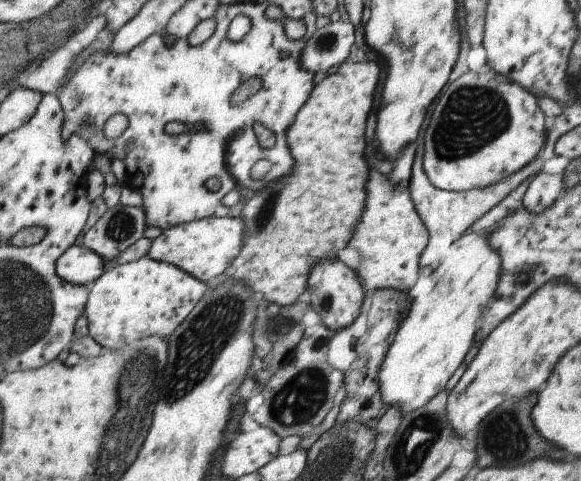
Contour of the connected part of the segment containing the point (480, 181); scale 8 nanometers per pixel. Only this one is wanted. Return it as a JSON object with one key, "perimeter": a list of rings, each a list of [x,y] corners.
{"perimeter":[[[487,64],[482,65],[478,71],[468,71],[448,83],[446,91],[434,105],[426,129],[424,173],[434,187],[448,192],[464,192],[499,183],[521,171],[538,156],[546,141],[546,119],[537,97],[518,83],[498,75]]]}

